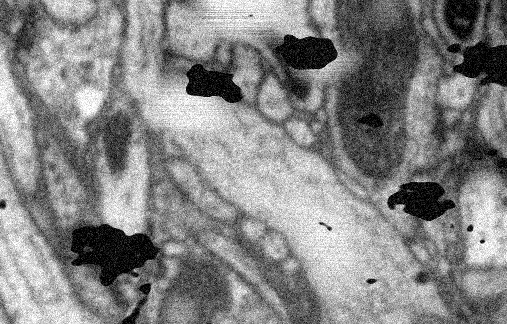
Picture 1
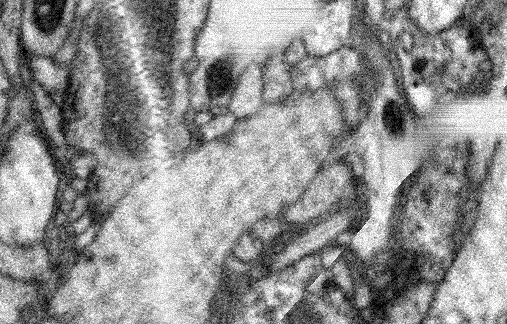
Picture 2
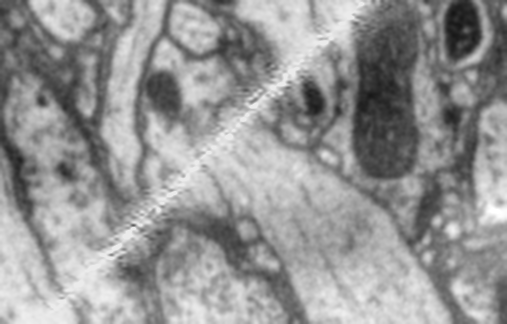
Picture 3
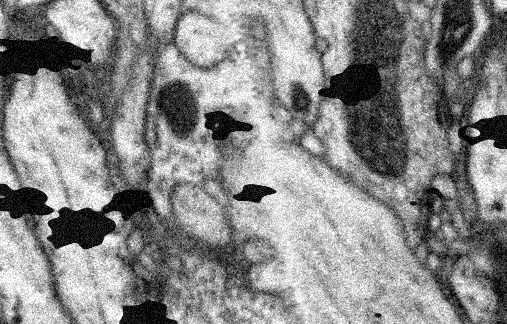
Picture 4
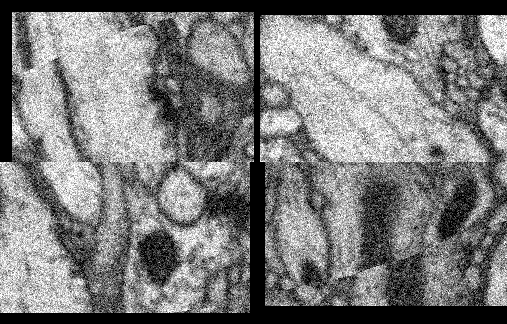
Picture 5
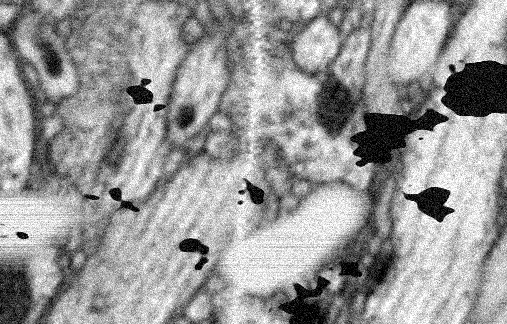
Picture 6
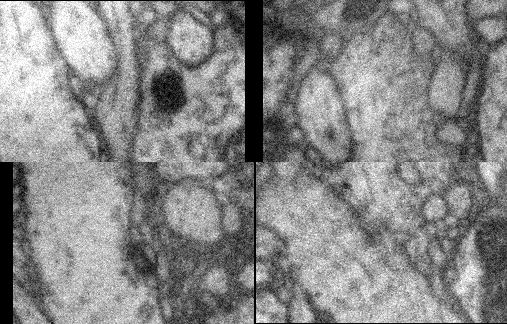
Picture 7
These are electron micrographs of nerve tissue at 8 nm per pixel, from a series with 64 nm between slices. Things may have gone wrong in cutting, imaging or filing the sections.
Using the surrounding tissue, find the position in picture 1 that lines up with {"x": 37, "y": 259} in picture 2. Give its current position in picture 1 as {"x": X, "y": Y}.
{"x": 473, "y": 275}

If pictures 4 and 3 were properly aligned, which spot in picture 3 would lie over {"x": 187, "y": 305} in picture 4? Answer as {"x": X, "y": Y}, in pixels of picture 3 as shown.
{"x": 183, "y": 286}

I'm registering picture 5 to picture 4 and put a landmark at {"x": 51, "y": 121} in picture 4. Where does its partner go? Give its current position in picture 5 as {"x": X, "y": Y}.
{"x": 38, "y": 264}

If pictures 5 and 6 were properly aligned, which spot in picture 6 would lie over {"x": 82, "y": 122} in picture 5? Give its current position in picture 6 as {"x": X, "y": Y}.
{"x": 460, "y": 288}

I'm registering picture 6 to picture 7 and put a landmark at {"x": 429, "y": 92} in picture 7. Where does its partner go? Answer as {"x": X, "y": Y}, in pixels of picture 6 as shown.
{"x": 77, "y": 81}

